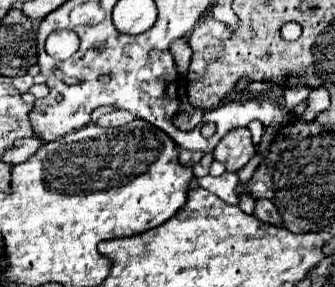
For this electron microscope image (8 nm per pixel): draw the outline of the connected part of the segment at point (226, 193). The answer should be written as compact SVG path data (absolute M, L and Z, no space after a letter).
M226 171L220 177L206 175L197 181L202 188L211 191L227 204L239 205L239 197L235 194L235 188L239 184L236 173Z

